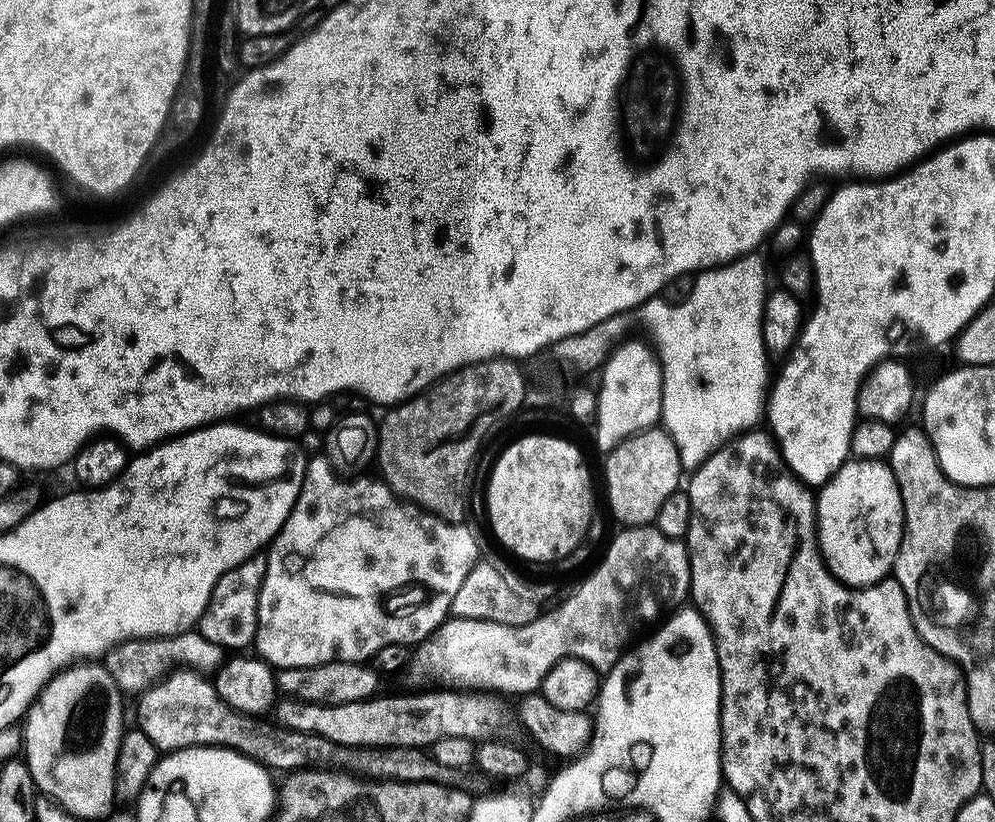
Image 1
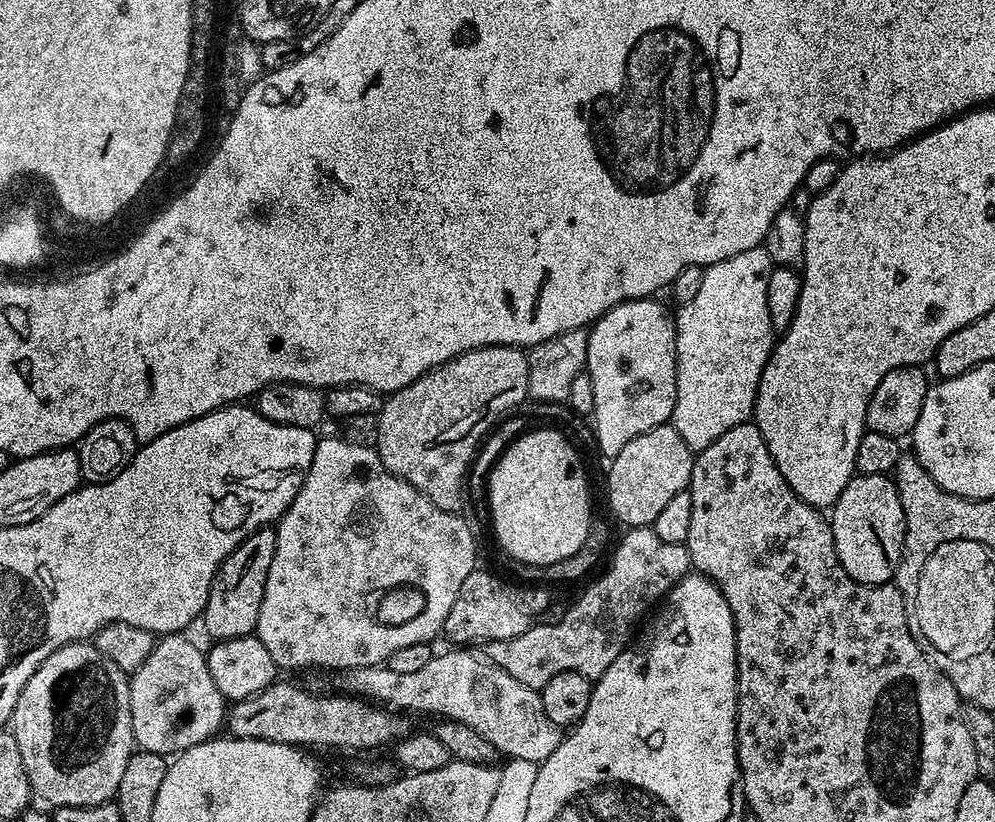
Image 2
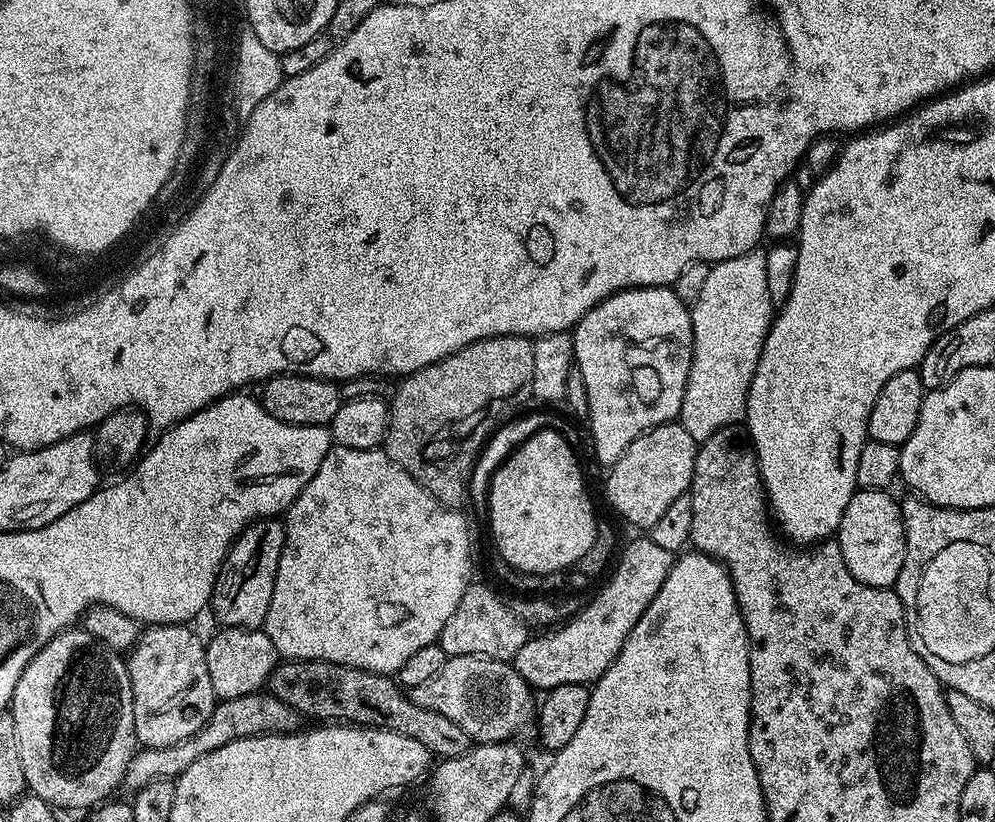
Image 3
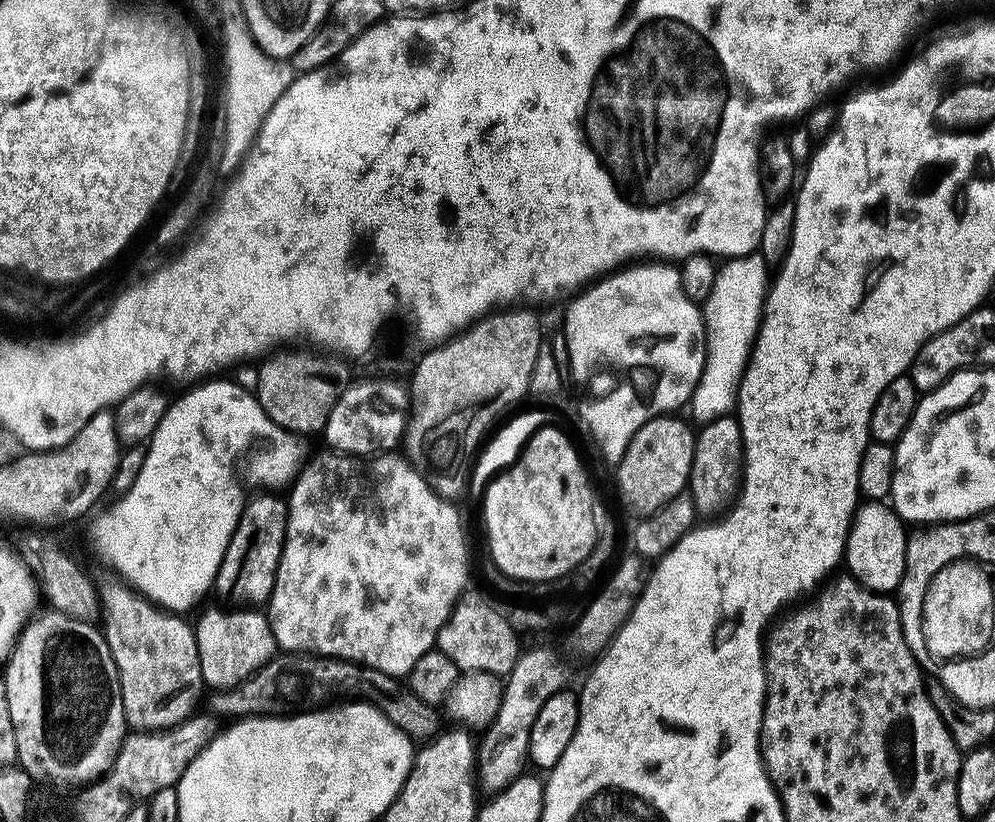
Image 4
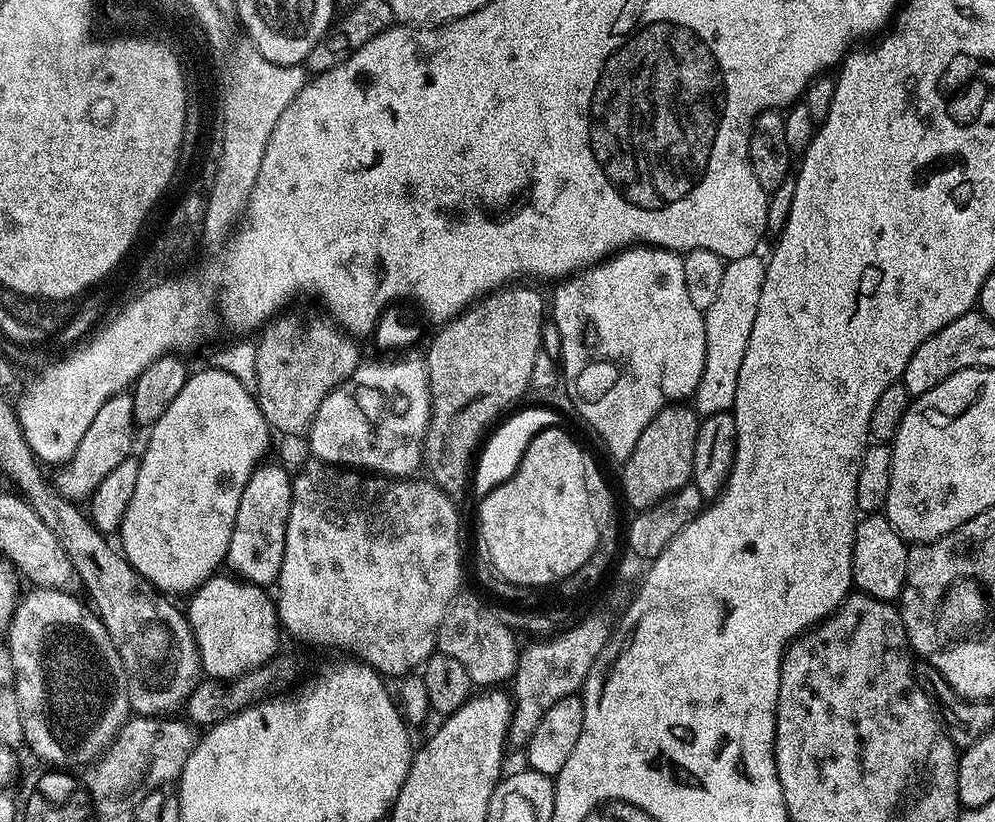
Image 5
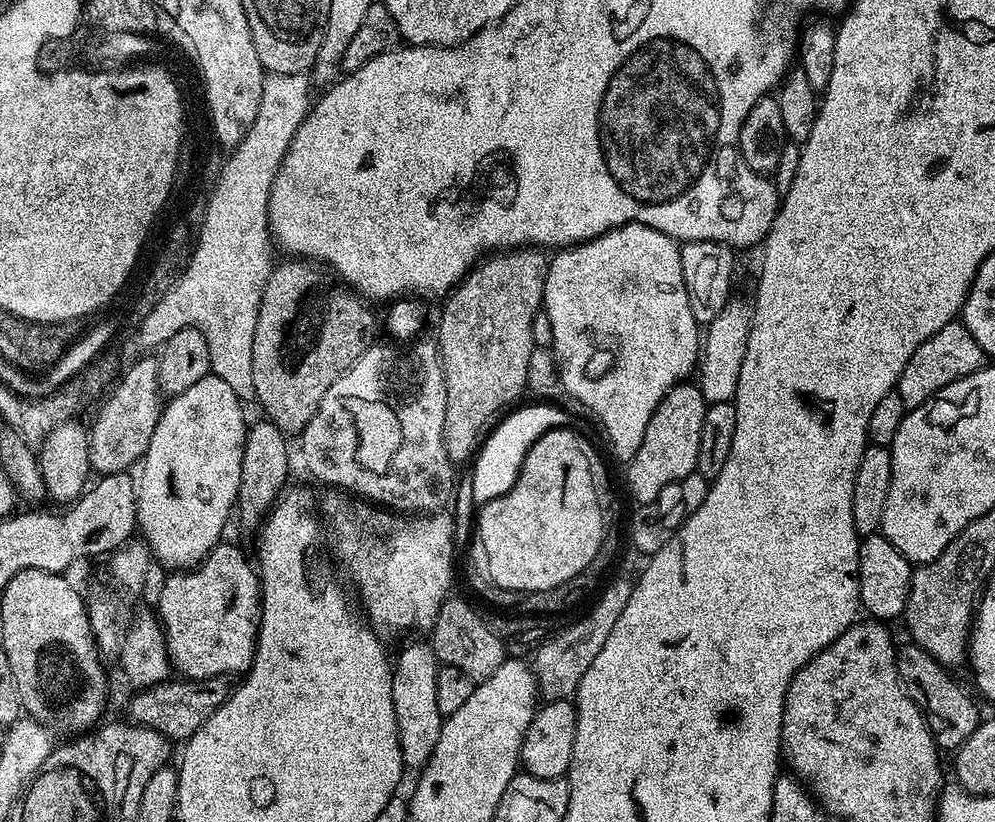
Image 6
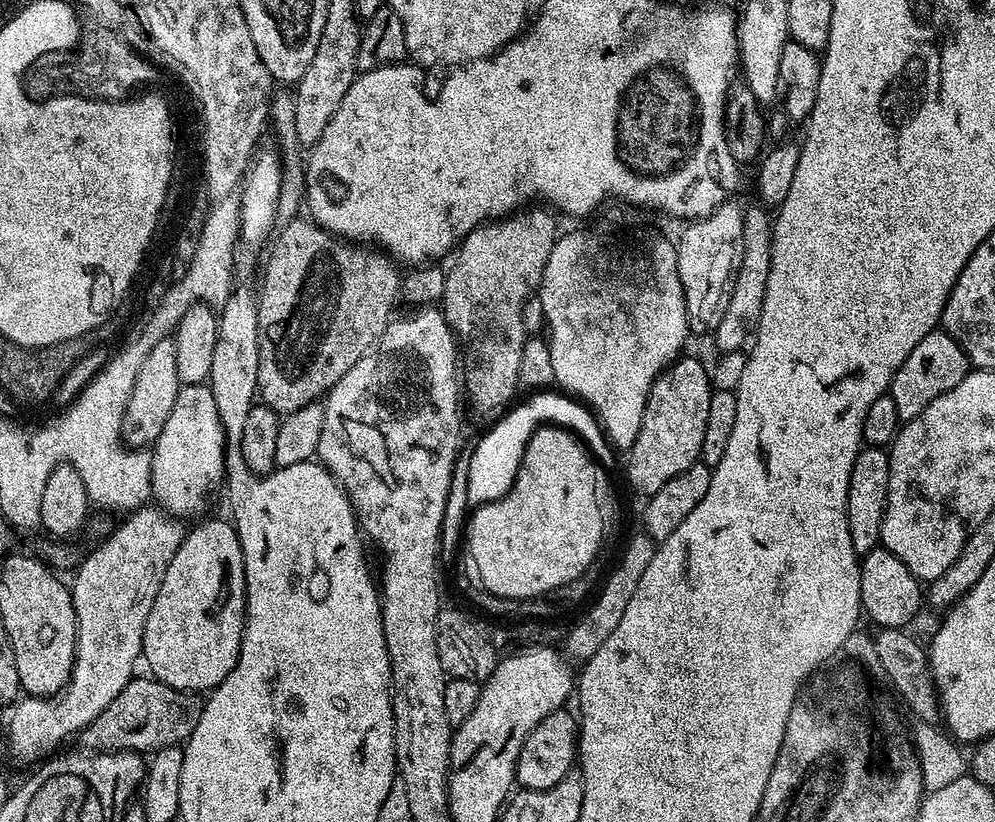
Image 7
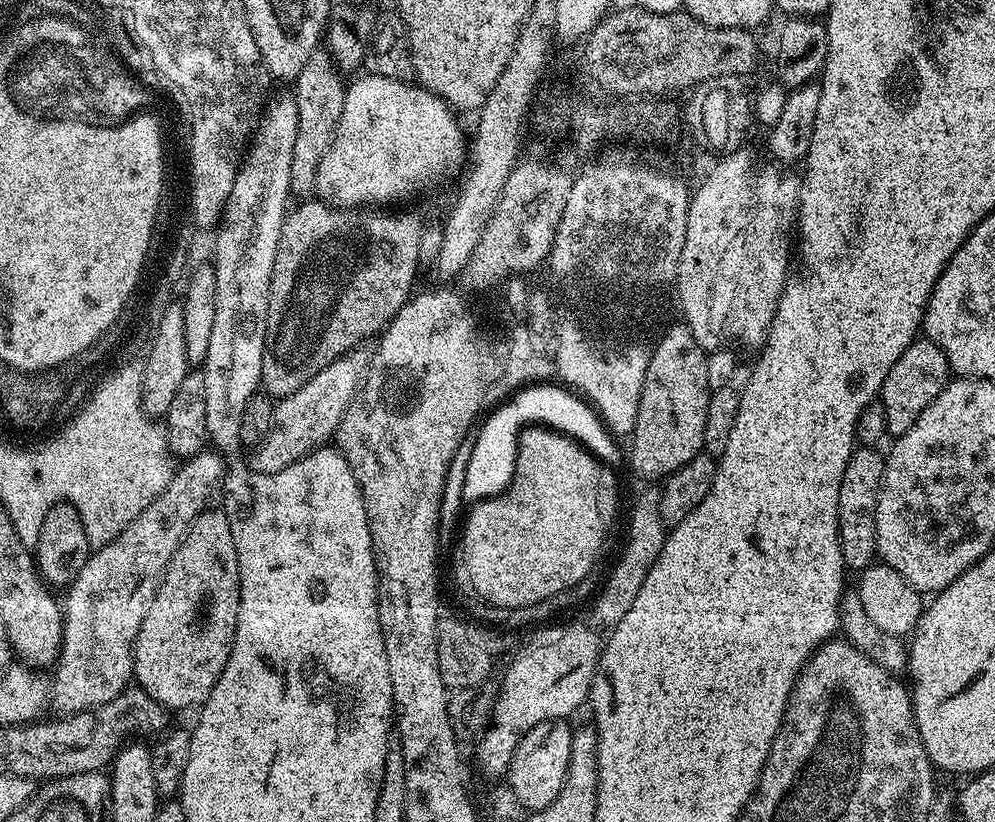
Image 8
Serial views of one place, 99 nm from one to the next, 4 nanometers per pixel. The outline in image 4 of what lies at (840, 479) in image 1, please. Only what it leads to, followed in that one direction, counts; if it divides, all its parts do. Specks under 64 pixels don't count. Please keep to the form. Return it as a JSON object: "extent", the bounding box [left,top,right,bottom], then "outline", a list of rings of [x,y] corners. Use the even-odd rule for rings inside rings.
{"extent":[843,502,906,594],"outline":[[[864,502],[857,507],[848,530],[848,542],[844,546],[843,559],[848,560],[847,571],[871,592],[892,594],[904,579],[906,562],[905,521],[884,502]]]}

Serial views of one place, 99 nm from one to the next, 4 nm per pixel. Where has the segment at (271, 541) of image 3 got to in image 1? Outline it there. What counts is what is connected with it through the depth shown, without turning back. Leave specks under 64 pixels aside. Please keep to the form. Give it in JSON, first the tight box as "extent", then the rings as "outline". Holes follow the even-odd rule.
{"extent":[198,551,268,650],"outline":[[[263,551],[256,552],[250,558],[243,560],[238,566],[226,570],[222,578],[214,586],[210,594],[210,602],[200,615],[198,630],[210,642],[214,642],[225,650],[244,650],[256,638],[256,623],[258,622],[258,598],[262,590],[262,582],[266,578],[268,557]]]}

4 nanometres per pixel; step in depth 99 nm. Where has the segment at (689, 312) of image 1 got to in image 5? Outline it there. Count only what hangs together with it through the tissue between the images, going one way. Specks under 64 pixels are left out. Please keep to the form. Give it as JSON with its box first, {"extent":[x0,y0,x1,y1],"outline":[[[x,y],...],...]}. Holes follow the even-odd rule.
{"extent":[694,254,766,417],"outline":[[[753,254],[725,263],[722,286],[718,286],[718,298],[703,313],[704,317],[704,369],[694,393],[694,408],[701,417],[729,411],[736,397],[738,370],[746,354],[752,323],[764,281],[766,267],[763,259]]]}

